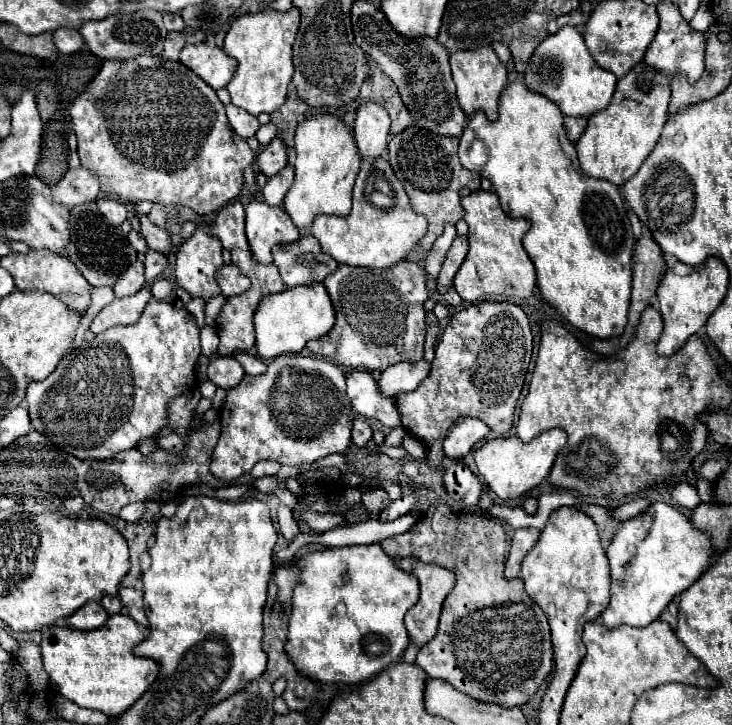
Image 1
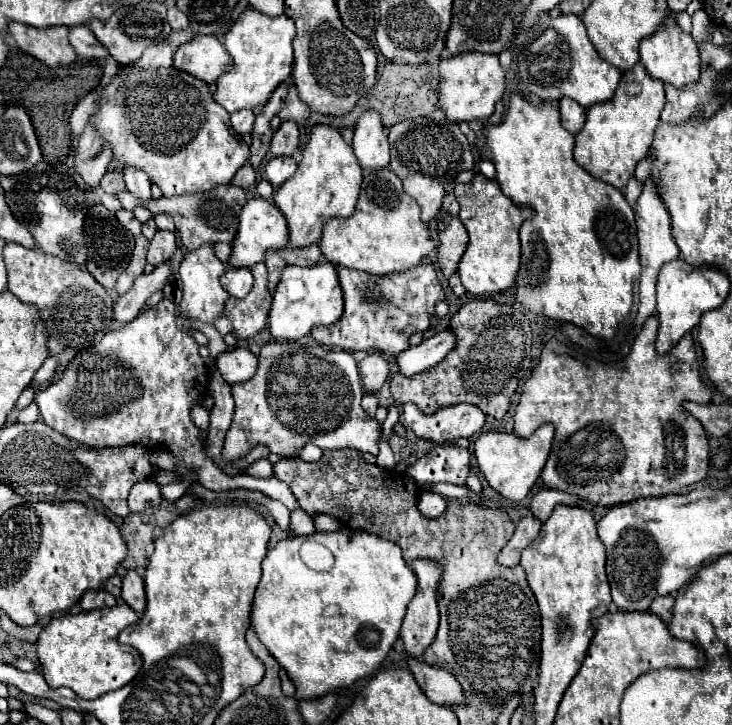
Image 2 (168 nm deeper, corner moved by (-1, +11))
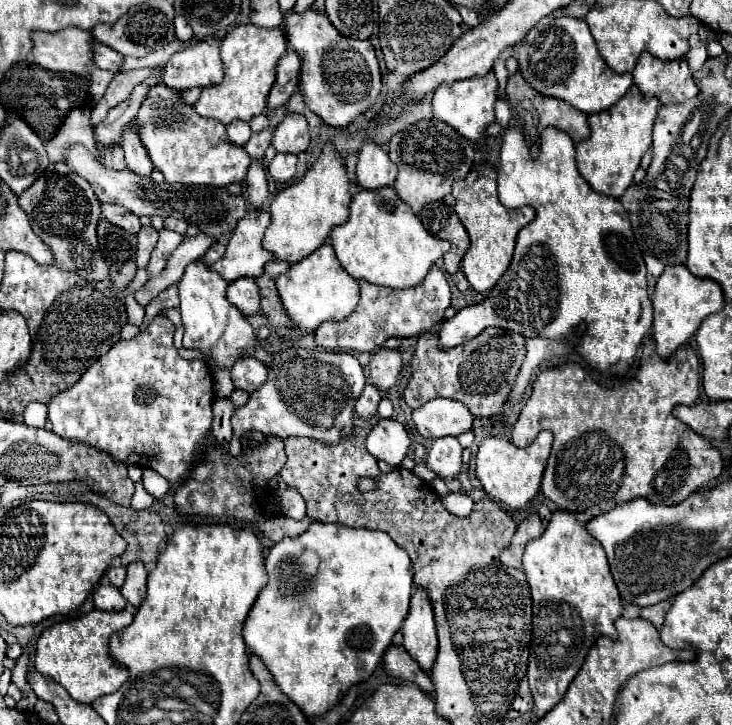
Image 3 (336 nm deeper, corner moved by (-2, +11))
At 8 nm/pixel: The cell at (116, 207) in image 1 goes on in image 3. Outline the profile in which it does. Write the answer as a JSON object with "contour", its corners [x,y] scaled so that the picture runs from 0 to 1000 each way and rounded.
{"contour":[[[160,199],[157,204],[146,204],[141,210],[141,226],[146,232],[154,232],[154,234],[168,234],[171,232],[171,221],[168,221],[168,207],[165,201]]]}

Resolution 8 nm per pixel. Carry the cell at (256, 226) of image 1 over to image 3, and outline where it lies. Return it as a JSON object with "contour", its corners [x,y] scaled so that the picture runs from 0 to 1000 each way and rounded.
{"contour":[[[346,290],[329,301],[310,334],[307,353],[288,364],[288,372],[299,375],[313,389],[332,381],[357,381],[359,367],[376,356],[359,342],[359,323],[367,312],[370,295],[365,290]]]}

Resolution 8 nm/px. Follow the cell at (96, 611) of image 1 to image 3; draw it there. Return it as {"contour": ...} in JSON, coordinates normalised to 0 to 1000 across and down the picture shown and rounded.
{"contour":[[[135,806],[135,811],[127,817],[127,830],[130,830],[130,839],[135,841],[168,841],[173,833],[163,811],[152,806]]]}

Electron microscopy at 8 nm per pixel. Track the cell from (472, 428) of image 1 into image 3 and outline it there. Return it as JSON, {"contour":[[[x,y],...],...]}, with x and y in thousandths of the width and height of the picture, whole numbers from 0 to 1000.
{"contour":[[[594,549],[564,566],[564,582],[578,604],[597,607],[608,601],[627,601],[643,596],[649,574],[630,554],[613,549]]]}

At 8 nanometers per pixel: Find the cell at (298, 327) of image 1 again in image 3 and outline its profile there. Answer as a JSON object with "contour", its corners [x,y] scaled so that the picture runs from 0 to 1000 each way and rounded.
{"contour":[[[441,337],[419,353],[419,359],[400,364],[389,378],[378,381],[378,403],[392,436],[414,461],[430,458],[430,452],[447,441],[471,441],[490,417],[490,389],[469,375],[469,367],[458,359],[458,348],[452,348],[449,337]]]}

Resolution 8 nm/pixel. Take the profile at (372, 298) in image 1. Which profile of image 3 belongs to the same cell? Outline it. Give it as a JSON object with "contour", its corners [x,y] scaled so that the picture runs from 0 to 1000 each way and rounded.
{"contour":[[[592,367],[581,386],[567,397],[553,400],[534,400],[523,394],[512,394],[501,386],[490,389],[493,394],[493,414],[488,425],[469,441],[469,444],[441,444],[430,455],[430,472],[447,483],[488,483],[488,486],[512,486],[526,474],[531,466],[545,463],[572,463],[589,458],[605,444],[605,430],[613,425],[616,400],[611,392],[608,378]]]}

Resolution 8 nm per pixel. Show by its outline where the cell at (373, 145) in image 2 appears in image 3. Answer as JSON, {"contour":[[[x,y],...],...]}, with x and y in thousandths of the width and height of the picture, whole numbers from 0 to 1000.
{"contour":[[[510,193],[496,196],[488,218],[488,251],[493,259],[512,262],[540,251],[542,229],[531,221],[529,210]]]}

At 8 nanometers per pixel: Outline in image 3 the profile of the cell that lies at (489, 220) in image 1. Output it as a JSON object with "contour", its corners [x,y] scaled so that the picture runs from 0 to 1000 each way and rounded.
{"contour":[[[654,229],[652,234],[643,234],[638,246],[622,248],[619,270],[624,276],[622,292],[643,328],[643,339],[633,353],[630,370],[649,403],[657,403],[657,406],[668,403],[695,370],[706,323],[714,312],[720,312],[731,301],[731,290],[725,284],[714,284],[709,290],[693,290],[682,279],[679,237],[673,229]]]}

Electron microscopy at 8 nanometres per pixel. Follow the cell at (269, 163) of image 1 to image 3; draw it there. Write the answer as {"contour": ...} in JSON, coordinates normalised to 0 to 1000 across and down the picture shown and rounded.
{"contour":[[[389,157],[389,166],[376,177],[370,199],[378,210],[408,212],[422,201],[422,177],[414,157]]]}

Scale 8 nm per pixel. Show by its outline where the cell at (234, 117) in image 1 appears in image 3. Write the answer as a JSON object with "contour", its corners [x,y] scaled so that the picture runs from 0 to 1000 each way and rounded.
{"contour":[[[318,166],[313,174],[310,174],[310,185],[313,185],[313,193],[318,199],[327,199],[332,201],[340,188],[343,188],[343,177],[340,177],[340,168],[332,168],[332,166]]]}

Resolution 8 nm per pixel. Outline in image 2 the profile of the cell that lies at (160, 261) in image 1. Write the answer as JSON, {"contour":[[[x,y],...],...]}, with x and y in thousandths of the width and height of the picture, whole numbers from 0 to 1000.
{"contour":[[[216,317],[213,326],[205,331],[202,361],[205,361],[208,367],[216,367],[216,364],[232,359],[238,348],[240,348],[240,328],[238,328],[238,323],[235,323],[235,320]]]}

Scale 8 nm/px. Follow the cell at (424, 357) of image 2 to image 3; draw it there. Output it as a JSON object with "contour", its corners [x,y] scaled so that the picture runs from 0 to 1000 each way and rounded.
{"contour":[[[693,177],[687,185],[684,215],[682,215],[682,273],[693,287],[728,284],[734,298],[725,309],[709,319],[701,361],[684,381],[679,394],[654,419],[630,425],[616,441],[608,441],[600,455],[600,480],[613,483],[635,474],[641,466],[660,458],[665,450],[682,450],[687,455],[704,455],[717,466],[747,463],[747,466],[777,466],[791,447],[799,447],[799,466],[783,466],[791,488],[818,513],[854,516],[867,497],[870,477],[878,463],[889,455],[892,425],[884,411],[881,361],[867,337],[862,306],[857,292],[846,284],[848,279],[824,270],[802,254],[786,226],[786,199],[780,188],[764,182],[764,177],[747,177],[734,190],[736,215],[725,212],[725,201],[714,185],[714,177]]]}

